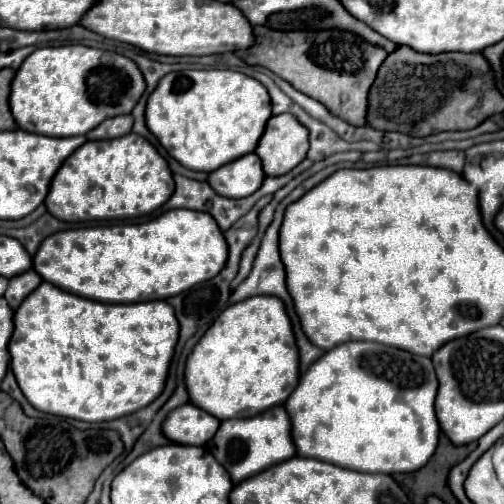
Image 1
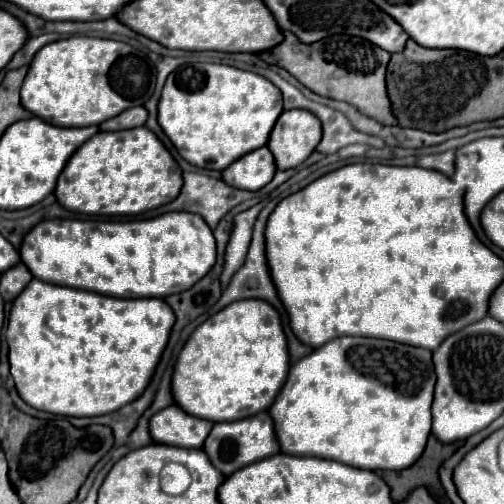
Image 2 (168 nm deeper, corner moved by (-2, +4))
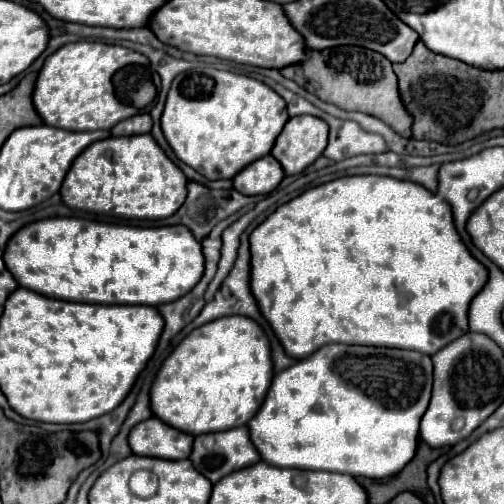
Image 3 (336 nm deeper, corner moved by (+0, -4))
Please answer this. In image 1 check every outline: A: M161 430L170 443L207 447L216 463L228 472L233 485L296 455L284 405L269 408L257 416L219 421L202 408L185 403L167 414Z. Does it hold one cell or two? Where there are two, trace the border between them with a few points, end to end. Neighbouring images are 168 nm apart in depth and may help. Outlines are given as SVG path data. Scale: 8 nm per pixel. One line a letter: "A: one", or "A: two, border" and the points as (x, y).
A: two, border (220, 421), (215, 433), (207, 442), (207, 446)

